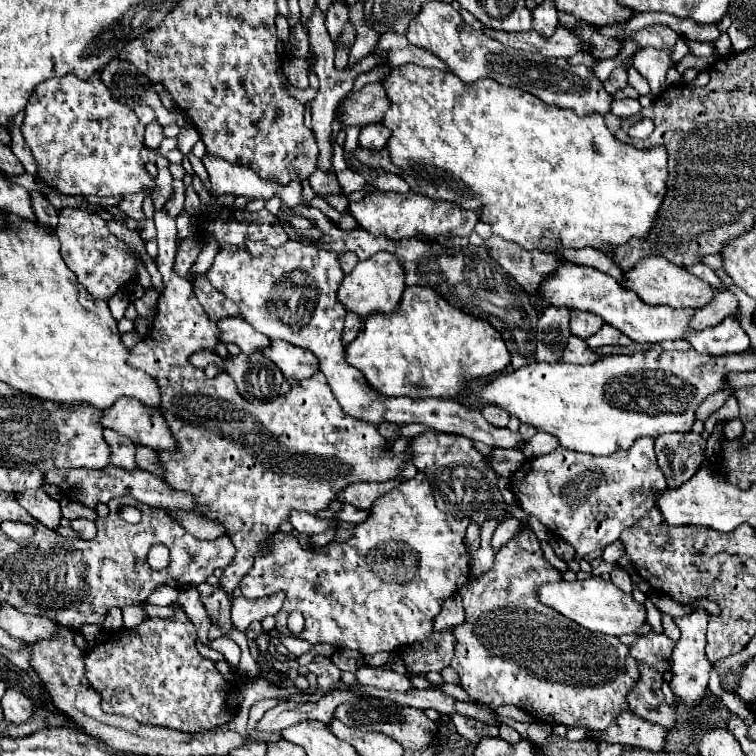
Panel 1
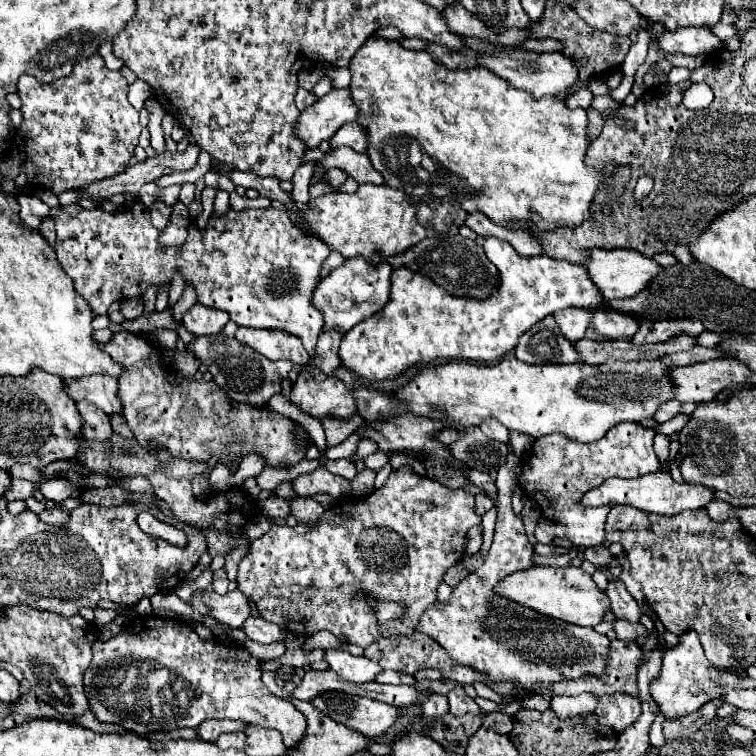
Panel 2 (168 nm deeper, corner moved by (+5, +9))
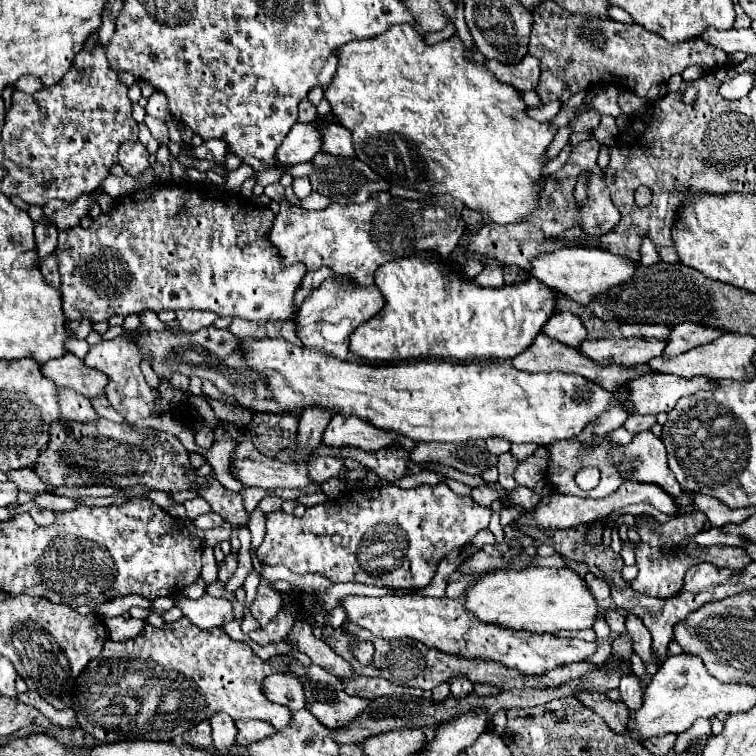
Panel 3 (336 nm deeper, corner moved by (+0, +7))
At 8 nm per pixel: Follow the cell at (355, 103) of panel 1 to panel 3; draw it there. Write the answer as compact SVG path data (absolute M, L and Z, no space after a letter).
M296 122L294 128L288 132L286 140L278 146L278 164L292 166L298 162L310 162L310 156L320 150L320 144L320 134L314 122Z

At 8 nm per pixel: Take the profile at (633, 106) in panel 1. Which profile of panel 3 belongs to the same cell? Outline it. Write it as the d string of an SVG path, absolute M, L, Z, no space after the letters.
M558 102L540 104L540 106L532 106L532 108L528 108L526 114L528 114L530 118L538 120L538 122L548 122L548 120L552 120L552 118L560 112L560 106L562 106L562 104L558 104Z

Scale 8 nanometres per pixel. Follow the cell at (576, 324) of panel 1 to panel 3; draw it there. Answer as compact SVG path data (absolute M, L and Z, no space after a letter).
M558 312L550 316L550 320L544 324L542 332L550 336L552 340L558 340L570 348L578 348L578 344L586 338L586 328L582 320L570 312Z

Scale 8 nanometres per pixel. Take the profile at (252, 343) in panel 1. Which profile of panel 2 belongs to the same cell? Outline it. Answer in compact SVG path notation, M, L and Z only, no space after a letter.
M191 306L185 312L185 328L197 336L211 336L211 334L219 334L225 324L229 322L229 314L225 314L223 310L209 310L207 306Z

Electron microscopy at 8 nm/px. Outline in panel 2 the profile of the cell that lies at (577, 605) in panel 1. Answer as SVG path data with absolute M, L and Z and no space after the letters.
M533 566L509 574L503 582L497 584L497 594L515 600L523 606L529 606L541 614L547 614L557 620L565 620L577 626L597 626L607 612L611 612L609 596L597 588L591 574L583 568L553 568L553 566Z

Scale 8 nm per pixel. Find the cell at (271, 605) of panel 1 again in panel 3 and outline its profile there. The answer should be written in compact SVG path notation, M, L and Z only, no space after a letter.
M176 594L174 596L174 606L180 608L182 614L202 630L222 626L222 624L234 620L232 604L224 602L222 598L212 598L208 594L204 594L198 600L192 600L192 598L186 598L182 594Z

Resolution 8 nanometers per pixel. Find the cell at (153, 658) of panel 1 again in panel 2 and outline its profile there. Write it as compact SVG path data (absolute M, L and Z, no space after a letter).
M137 616L111 640L97 640L83 684L99 722L121 724L135 734L197 728L209 718L229 718L279 730L289 750L305 738L305 716L267 690L257 658L235 642L205 642L191 626L171 618Z

